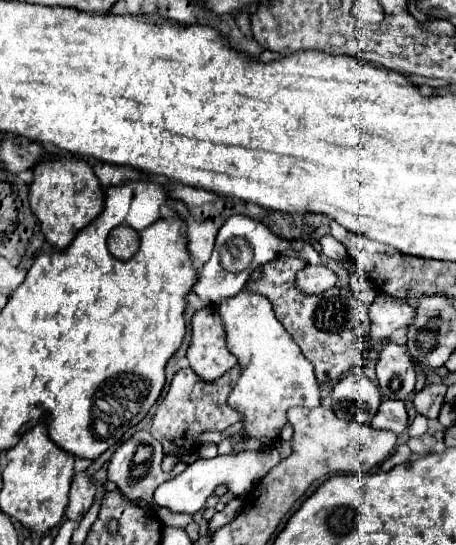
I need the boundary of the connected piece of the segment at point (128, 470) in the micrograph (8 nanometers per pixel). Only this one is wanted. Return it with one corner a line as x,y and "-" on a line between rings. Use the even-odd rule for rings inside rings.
138,431
134,437
124,441
114,451
112,459
108,461
106,479
114,481
124,495
146,495
146,507
144,509
156,509
156,505
152,501
152,493
160,483
164,483
168,479
168,475
160,467
162,457
164,457
164,453
162,453
160,441
152,439
150,431
-
140,443
152,445
154,453
152,453
152,459
148,463
136,467
132,459
134,459
136,447

